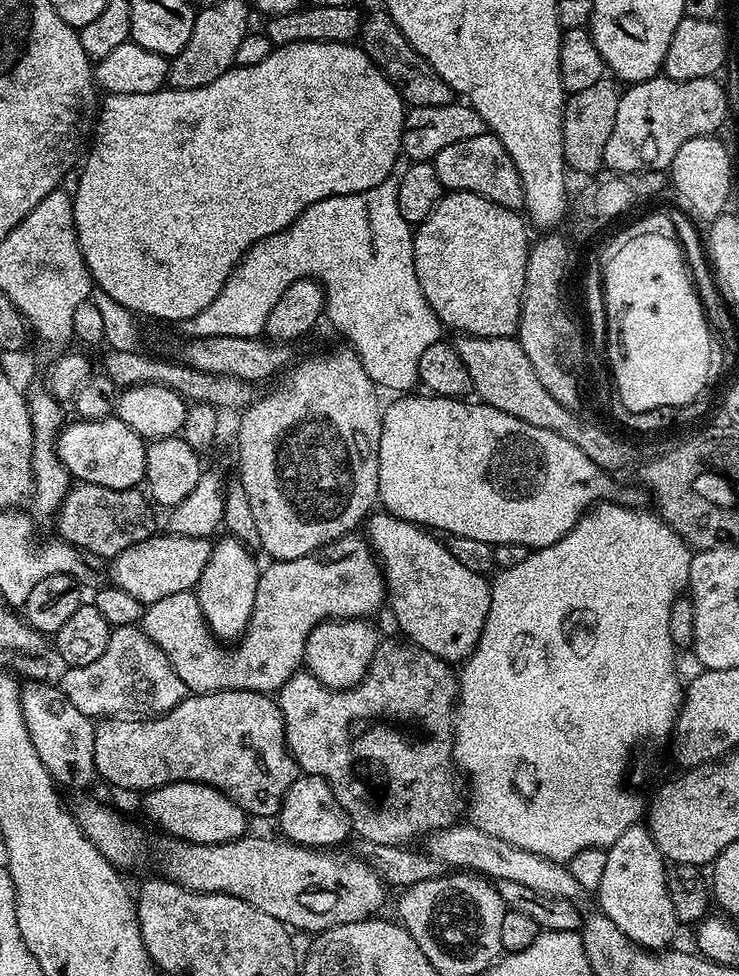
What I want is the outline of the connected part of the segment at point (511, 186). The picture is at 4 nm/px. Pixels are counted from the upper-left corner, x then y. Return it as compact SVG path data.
M494 134L466 138L466 142L454 142L454 146L446 146L446 150L438 153L434 163L445 189L476 192L507 208L523 209L524 191L518 170L506 146L502 146L502 142Z

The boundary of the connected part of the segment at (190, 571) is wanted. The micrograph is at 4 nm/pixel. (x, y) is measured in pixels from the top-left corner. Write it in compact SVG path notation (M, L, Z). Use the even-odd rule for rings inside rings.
M153 534L111 557L108 576L111 587L126 590L145 606L170 598L170 594L182 594L195 589L206 570L206 562L212 553L213 541L203 536L174 536Z

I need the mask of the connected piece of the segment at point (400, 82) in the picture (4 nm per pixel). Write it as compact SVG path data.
M379 11L363 19L358 36L359 39L364 39L363 47L370 53L372 59L387 72L392 83L399 87L405 105L412 108L429 108L453 103L454 93L449 84L438 78L434 66L430 66L430 62L426 62L426 58L422 58L418 50L410 46L410 42L406 42L406 38L392 23L387 11Z

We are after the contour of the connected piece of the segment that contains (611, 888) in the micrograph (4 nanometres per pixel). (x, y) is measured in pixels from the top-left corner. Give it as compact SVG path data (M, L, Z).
M643 823L628 827L616 841L606 848L606 870L598 899L599 911L630 937L641 948L664 950L676 936L678 921L674 914L674 902L668 893L668 868L664 855L654 842L651 831Z

